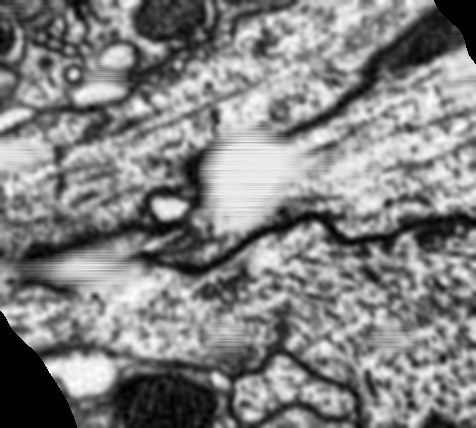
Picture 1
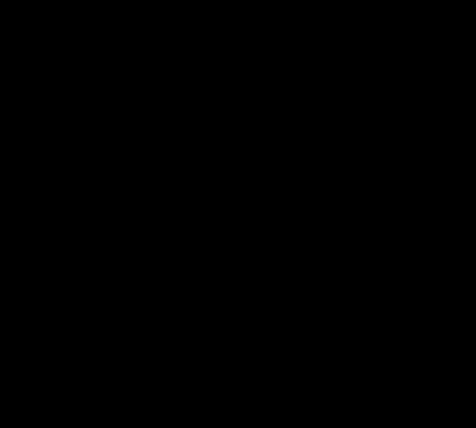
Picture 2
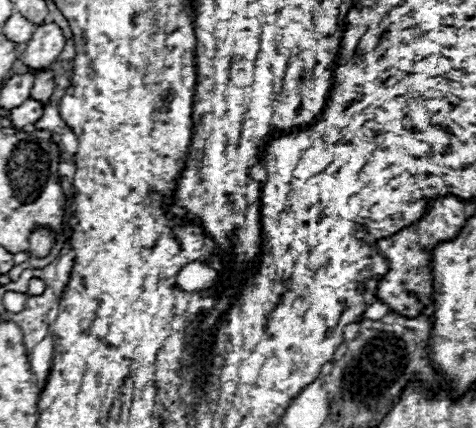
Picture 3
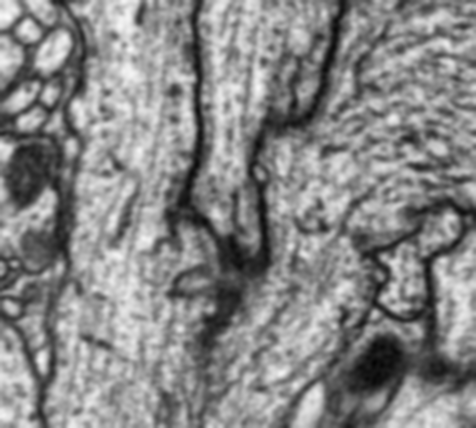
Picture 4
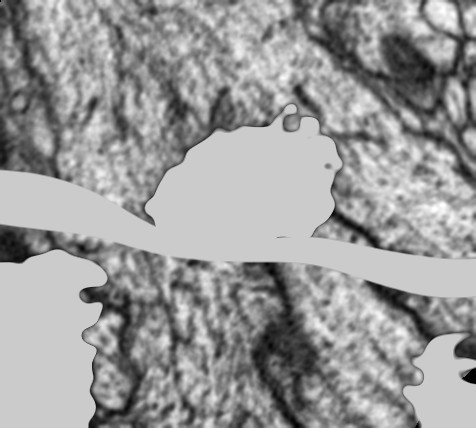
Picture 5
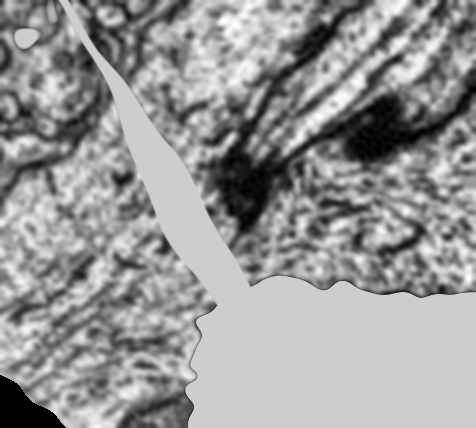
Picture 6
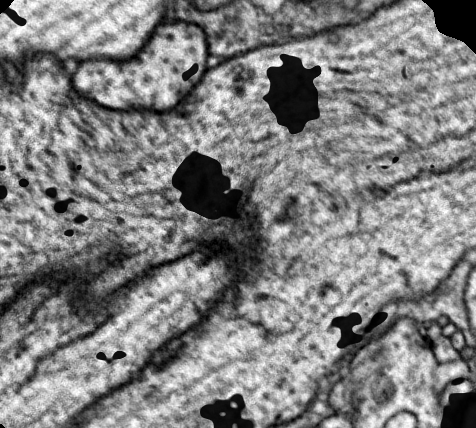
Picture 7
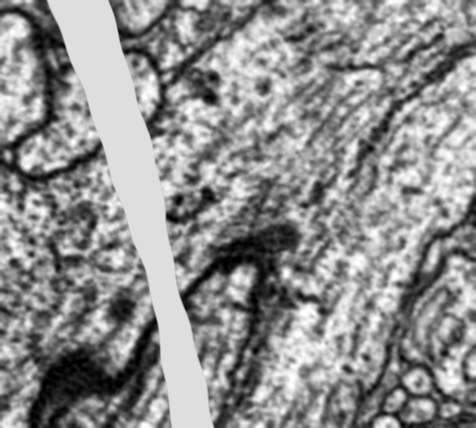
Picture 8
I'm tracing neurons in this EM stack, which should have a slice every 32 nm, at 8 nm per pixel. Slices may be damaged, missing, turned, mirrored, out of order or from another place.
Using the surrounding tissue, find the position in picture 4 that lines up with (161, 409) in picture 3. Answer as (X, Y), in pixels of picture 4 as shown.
(167, 411)

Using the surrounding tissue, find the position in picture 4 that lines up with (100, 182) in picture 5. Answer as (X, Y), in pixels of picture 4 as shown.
(312, 333)

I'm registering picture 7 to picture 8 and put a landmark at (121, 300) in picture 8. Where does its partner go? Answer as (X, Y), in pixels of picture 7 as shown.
(118, 250)

